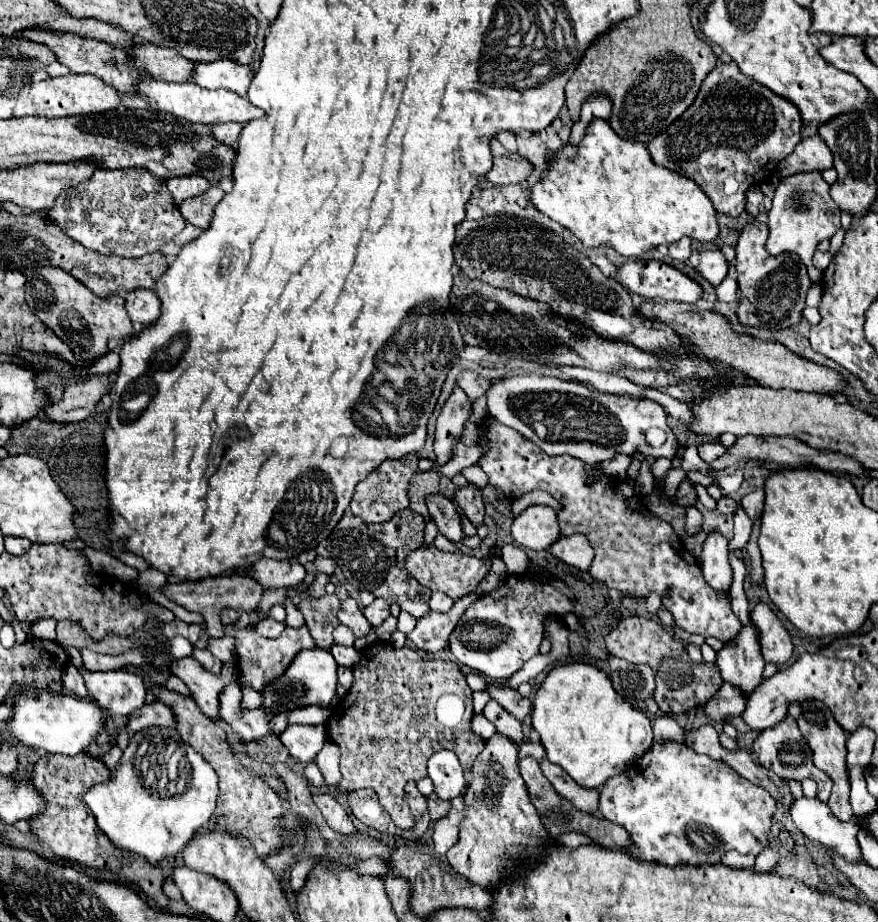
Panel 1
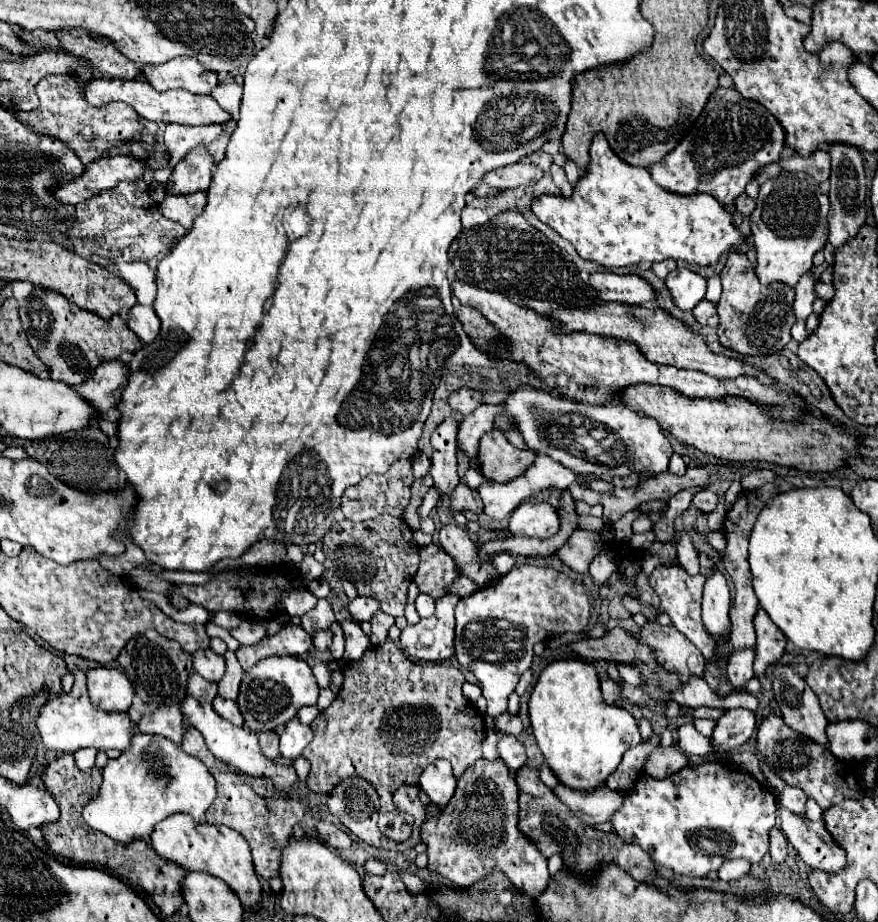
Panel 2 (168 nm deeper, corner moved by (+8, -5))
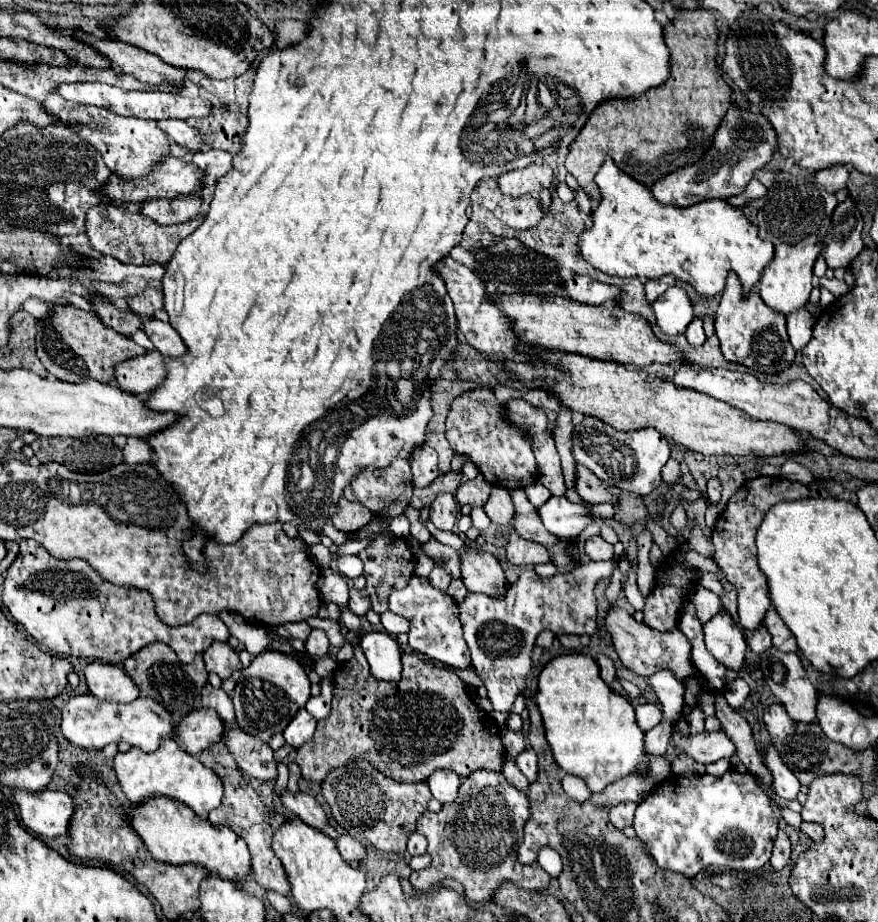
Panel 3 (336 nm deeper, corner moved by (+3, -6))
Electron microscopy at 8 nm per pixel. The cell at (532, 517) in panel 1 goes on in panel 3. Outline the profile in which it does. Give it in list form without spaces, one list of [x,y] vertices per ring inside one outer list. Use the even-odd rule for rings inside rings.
[[[551,496],[539,510],[543,526],[559,536],[559,538],[573,538],[583,532],[587,524],[591,524],[591,516],[587,508],[581,504],[569,502],[565,496]]]

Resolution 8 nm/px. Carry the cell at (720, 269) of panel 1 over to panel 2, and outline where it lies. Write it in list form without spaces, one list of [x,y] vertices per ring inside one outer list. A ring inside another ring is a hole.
[[[682,267],[682,269],[674,269],[666,277],[666,287],[670,291],[674,305],[682,311],[688,311],[688,309],[694,309],[702,301],[706,293],[706,279]]]

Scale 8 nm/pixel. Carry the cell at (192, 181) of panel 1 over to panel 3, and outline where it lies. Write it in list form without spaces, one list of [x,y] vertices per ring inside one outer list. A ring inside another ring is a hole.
[[[201,150],[193,154],[193,164],[203,172],[203,186],[215,186],[217,176],[227,174],[233,156],[225,150]]]

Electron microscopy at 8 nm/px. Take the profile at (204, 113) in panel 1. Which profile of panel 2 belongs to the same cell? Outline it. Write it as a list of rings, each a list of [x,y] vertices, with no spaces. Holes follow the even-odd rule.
[[[100,77],[100,79],[92,79],[92,81],[84,83],[82,93],[84,93],[84,99],[94,107],[102,107],[112,101],[122,101],[122,103],[134,107],[136,113],[148,121],[168,121],[168,123],[182,123],[182,125],[212,125],[212,123],[226,123],[230,119],[230,115],[210,95],[192,95],[184,89],[160,93],[160,91],[152,89],[152,85],[148,85],[142,79],[126,81],[126,79]]]

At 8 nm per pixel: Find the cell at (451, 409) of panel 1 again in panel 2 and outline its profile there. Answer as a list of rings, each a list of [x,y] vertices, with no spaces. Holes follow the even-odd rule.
[[[454,417],[440,423],[432,433],[434,455],[432,455],[430,475],[434,479],[436,491],[440,493],[440,499],[452,495],[452,489],[460,483],[458,467],[456,467],[456,451],[458,451],[456,433],[458,433],[458,425]]]

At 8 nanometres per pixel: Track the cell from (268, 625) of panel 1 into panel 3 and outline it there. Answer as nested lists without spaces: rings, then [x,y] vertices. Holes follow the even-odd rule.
[[[23,539],[15,562],[5,574],[3,604],[9,614],[37,640],[63,658],[87,658],[107,664],[125,662],[151,642],[169,644],[181,662],[189,664],[213,642],[227,642],[229,628],[213,614],[197,616],[189,626],[165,626],[147,590],[107,584],[85,560],[59,562],[39,542]]]

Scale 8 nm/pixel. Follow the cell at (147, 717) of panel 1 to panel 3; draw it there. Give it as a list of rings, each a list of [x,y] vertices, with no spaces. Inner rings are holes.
[[[199,708],[175,722],[175,740],[193,756],[197,756],[213,742],[221,742],[221,738],[223,722],[215,710]]]

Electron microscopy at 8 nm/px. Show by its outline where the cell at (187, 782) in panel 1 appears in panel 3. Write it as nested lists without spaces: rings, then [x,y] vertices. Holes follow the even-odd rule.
[[[165,738],[151,754],[137,748],[131,748],[125,754],[117,754],[113,760],[113,770],[123,794],[133,806],[141,804],[149,796],[167,796],[189,806],[195,814],[199,814],[199,818],[207,818],[207,814],[217,808],[223,798],[221,778],[217,778],[213,770],[205,768],[197,756],[185,752],[173,738]]]

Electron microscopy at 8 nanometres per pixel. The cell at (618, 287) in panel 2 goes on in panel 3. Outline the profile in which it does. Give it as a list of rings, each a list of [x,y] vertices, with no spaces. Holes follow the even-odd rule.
[[[573,276],[565,282],[565,292],[569,298],[585,304],[601,306],[607,300],[617,300],[621,290],[611,284],[603,284],[599,280],[591,280],[589,276]]]

